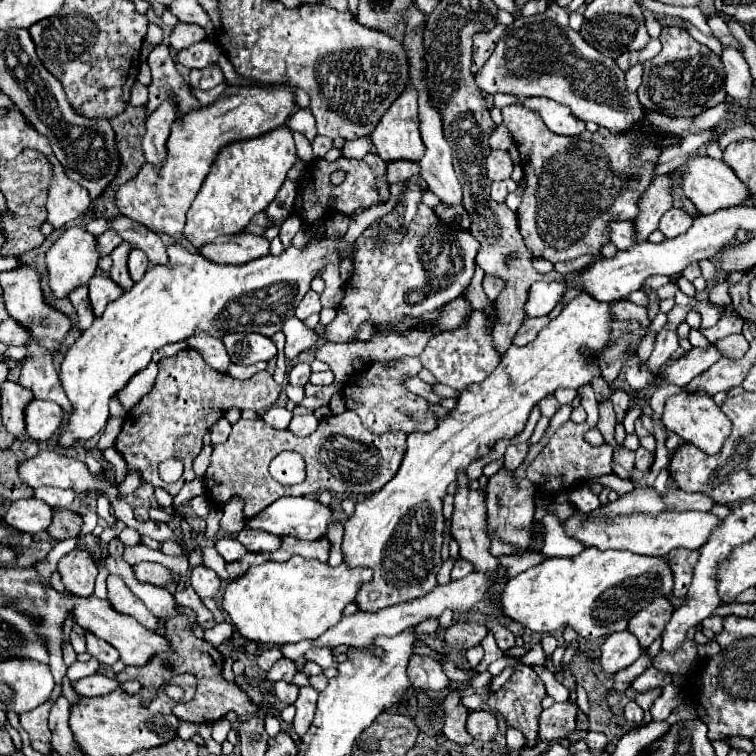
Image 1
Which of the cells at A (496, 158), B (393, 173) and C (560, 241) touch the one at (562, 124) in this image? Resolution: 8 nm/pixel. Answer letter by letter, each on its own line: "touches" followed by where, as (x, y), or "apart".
A: apart
B: apart
C: touches (545, 123)

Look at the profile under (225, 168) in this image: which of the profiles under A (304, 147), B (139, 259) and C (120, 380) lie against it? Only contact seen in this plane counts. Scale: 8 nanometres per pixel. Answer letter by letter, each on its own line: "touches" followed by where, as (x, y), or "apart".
A: touches (295, 146)
B: apart
C: touches (193, 247)

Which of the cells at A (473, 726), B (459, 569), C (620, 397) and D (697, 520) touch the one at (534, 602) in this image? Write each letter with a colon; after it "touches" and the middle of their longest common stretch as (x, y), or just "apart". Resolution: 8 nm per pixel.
A: apart
B: apart
C: apart
D: touches (625, 550)

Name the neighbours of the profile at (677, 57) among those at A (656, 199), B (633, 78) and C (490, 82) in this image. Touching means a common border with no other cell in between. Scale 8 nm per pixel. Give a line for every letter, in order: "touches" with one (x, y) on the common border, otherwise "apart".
A: apart
B: touches (641, 77)
C: touches (639, 99)

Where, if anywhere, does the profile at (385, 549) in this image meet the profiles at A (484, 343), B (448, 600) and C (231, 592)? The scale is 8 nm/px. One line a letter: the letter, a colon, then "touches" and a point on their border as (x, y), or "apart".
A: touches (485, 377)
B: touches (400, 602)
C: touches (364, 582)

